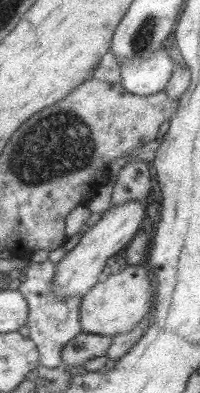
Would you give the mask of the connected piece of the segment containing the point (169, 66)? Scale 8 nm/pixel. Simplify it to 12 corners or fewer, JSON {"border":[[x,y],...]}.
{"border":[[159,48],[120,65],[126,91],[150,96],[167,87],[177,63]]}

